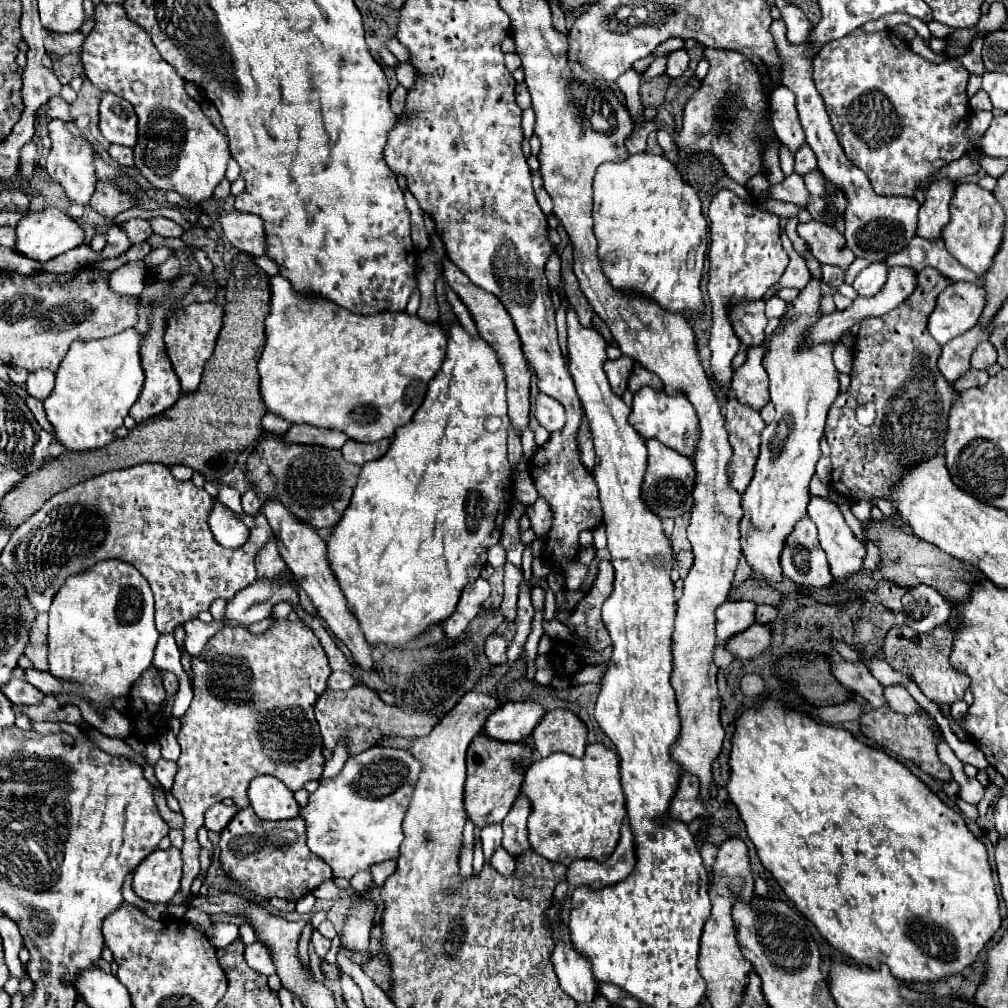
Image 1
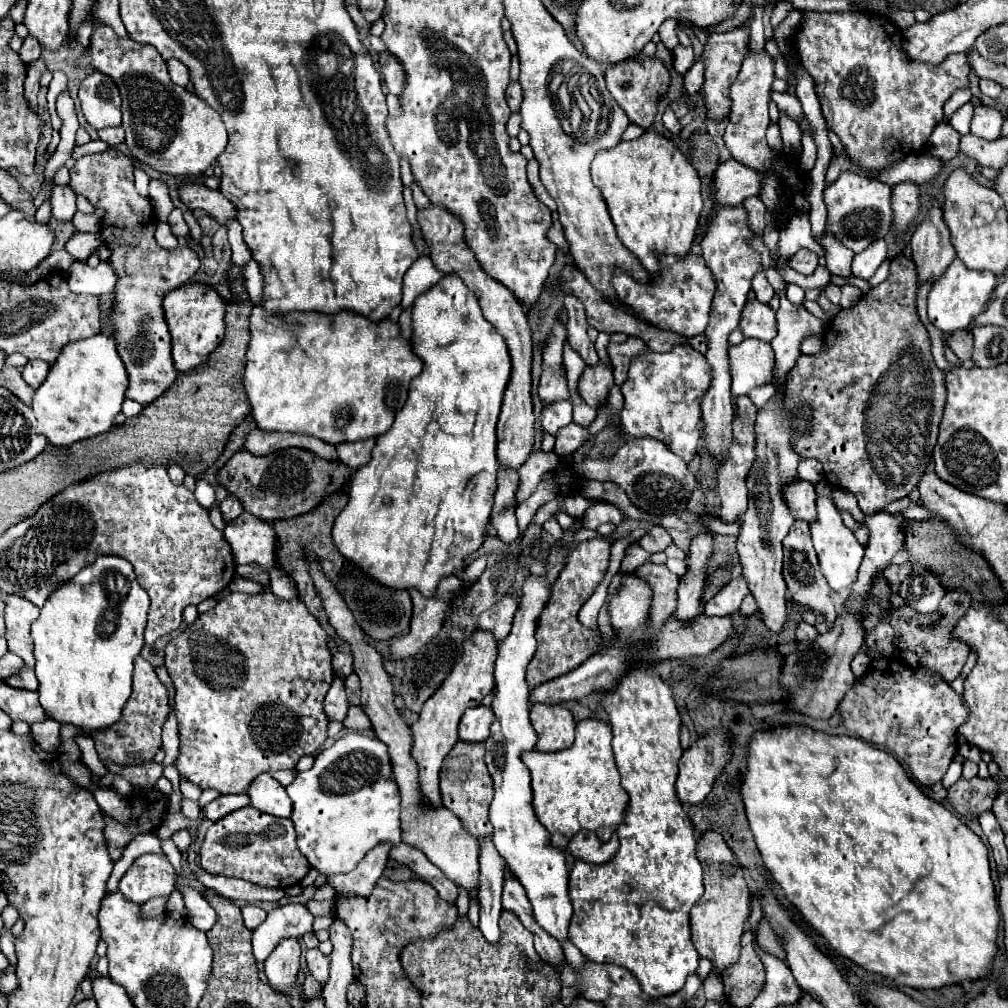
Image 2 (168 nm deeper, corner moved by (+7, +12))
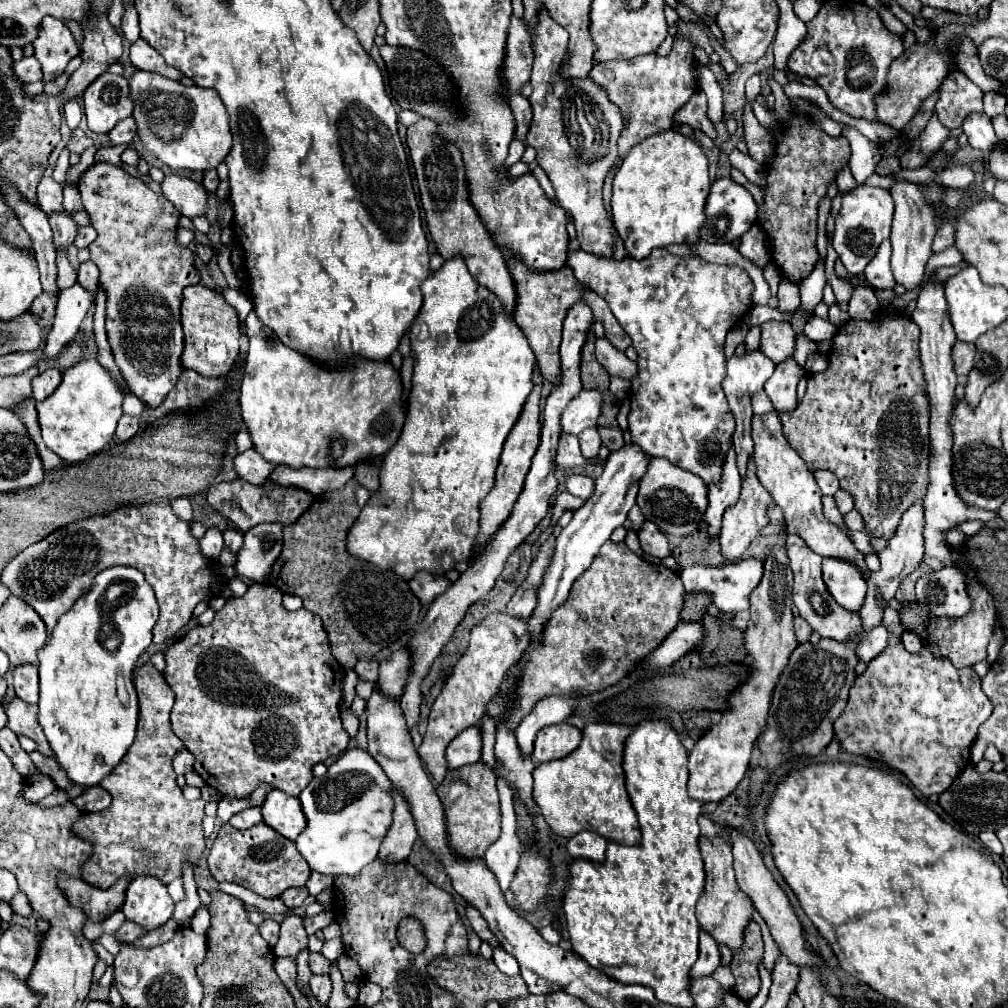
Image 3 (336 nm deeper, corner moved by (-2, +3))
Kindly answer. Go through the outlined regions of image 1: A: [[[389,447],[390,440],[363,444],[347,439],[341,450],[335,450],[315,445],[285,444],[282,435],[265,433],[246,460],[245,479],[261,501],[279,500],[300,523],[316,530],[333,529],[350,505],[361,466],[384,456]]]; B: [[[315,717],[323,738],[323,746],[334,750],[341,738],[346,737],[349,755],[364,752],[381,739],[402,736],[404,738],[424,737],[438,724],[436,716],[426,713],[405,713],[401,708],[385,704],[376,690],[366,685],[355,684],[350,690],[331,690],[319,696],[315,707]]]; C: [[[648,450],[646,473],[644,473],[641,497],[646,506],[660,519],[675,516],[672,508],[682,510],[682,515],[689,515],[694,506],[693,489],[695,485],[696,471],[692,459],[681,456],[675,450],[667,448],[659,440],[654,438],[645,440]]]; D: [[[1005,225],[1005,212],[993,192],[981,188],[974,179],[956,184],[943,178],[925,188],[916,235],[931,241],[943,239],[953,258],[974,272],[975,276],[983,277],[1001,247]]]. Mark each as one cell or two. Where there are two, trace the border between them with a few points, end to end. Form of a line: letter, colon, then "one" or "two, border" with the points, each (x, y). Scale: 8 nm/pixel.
A: two, border (341, 450), (341, 455), (347, 461), (356, 463), (360, 467)
B: one
C: one
D: two, border (956, 184), (948, 204), (949, 219), (942, 230), (942, 238)

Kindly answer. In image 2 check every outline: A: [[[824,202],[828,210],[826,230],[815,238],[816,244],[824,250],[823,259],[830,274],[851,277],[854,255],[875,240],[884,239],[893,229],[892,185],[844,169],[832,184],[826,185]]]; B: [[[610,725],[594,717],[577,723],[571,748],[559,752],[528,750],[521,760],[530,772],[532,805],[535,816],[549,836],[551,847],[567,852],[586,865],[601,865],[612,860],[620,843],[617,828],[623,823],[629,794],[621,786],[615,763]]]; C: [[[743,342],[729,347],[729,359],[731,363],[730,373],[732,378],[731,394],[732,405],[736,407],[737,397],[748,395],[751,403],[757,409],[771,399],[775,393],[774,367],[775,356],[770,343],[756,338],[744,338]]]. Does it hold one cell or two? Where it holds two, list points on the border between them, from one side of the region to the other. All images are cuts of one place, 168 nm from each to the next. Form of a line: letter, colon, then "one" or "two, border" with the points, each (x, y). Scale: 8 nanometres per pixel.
A: two, border (826, 229), (832, 232), (854, 254)
B: two, border (615, 833), (602, 841), (592, 831), (580, 830), (570, 838), (567, 848)
C: two, border (773, 385), (767, 382), (762, 386), (756, 387), (748, 395)

